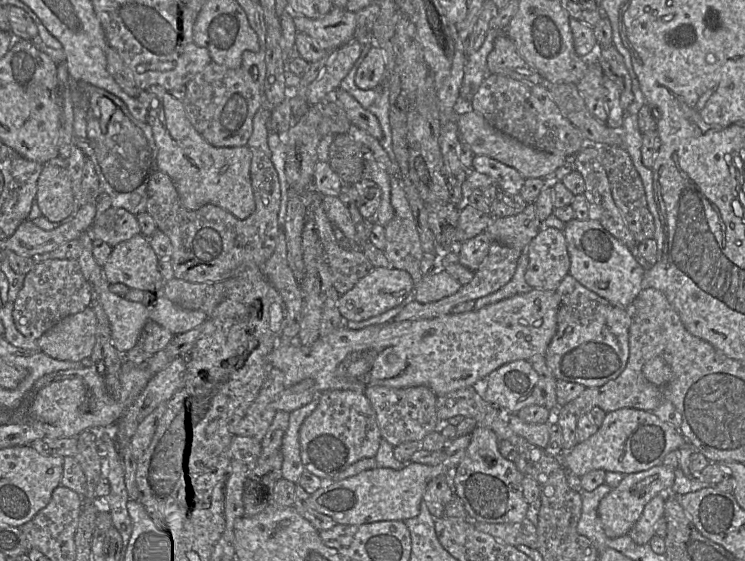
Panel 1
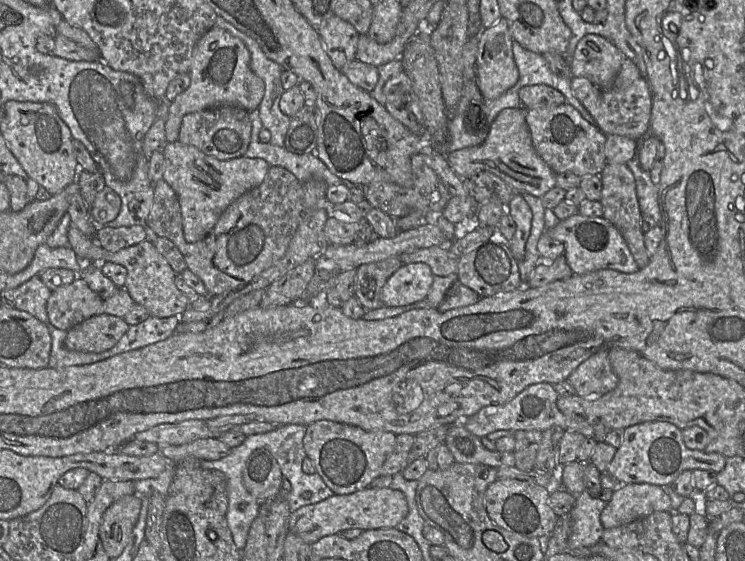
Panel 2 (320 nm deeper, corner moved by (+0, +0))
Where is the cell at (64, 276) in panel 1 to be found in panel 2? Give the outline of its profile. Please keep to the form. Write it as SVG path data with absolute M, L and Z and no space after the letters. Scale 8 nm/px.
M77 276L72 283L51 291L46 303L49 322L61 330L69 330L84 320L103 314L104 300Z

